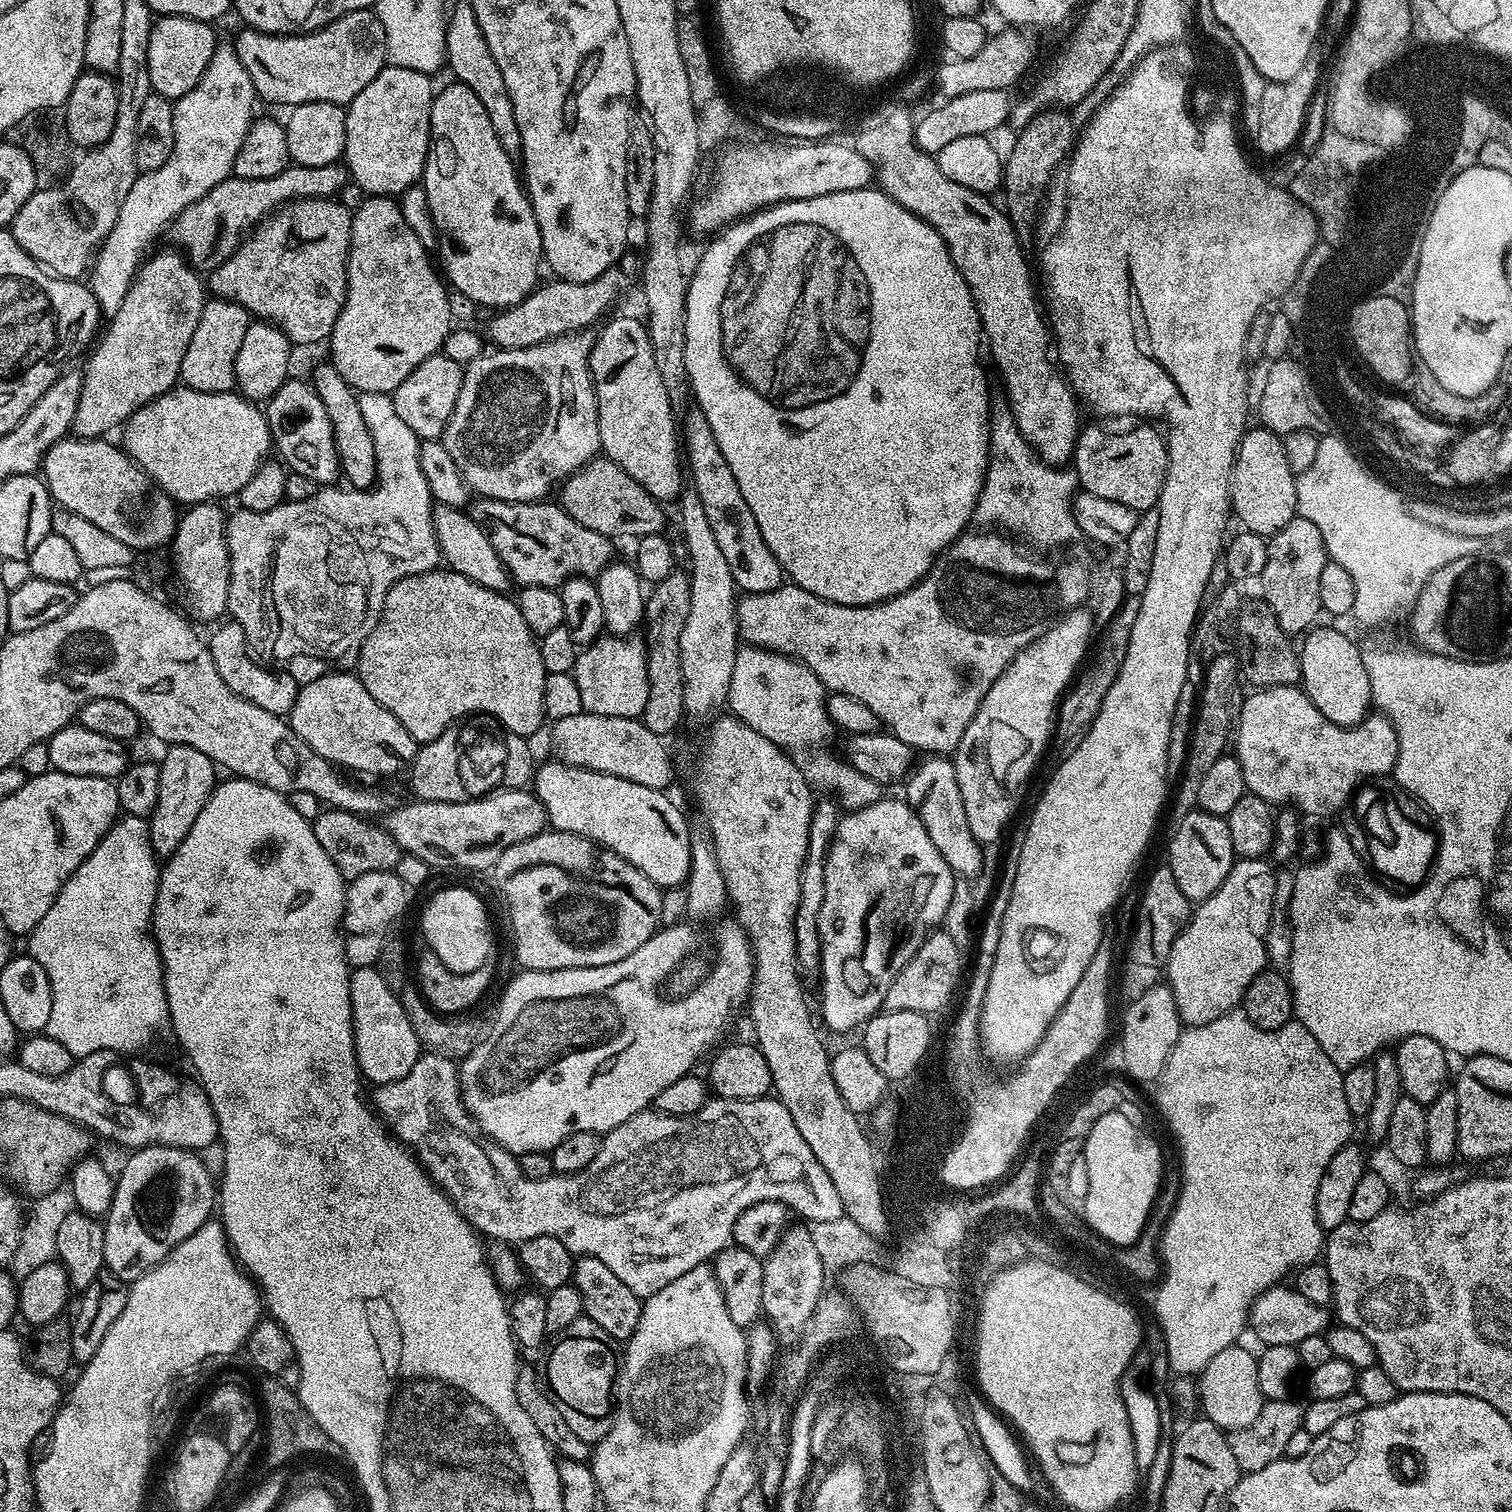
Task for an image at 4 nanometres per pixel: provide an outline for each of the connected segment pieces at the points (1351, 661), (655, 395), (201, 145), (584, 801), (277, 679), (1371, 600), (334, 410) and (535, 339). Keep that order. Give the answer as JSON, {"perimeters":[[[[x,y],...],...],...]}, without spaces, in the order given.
{"perimeters":[[[[1316,626],[1303,637],[1304,645],[1299,645],[1300,679],[1304,693],[1334,722],[1343,728],[1353,728],[1361,724],[1373,707],[1370,694],[1370,678],[1362,662],[1361,645],[1356,645],[1344,632],[1336,628]]],[[[616,316],[600,333],[597,331],[592,341],[590,370],[598,402],[600,452],[618,466],[622,466],[622,470],[626,470],[626,474],[630,474],[630,478],[634,478],[634,482],[638,482],[638,486],[642,486],[646,494],[650,494],[655,500],[675,501],[686,487],[686,472],[682,467],[682,444],[678,439],[677,417],[670,406],[666,385],[662,383],[662,374],[658,374],[658,366],[654,362],[654,350],[648,337],[647,323],[643,319],[635,320],[632,316]]],[[[217,43],[214,58],[210,58],[210,66],[206,66],[206,74],[190,90],[190,94],[182,94],[180,100],[173,103],[174,110],[174,150],[170,158],[166,158],[166,166],[158,166],[153,172],[140,172],[136,177],[130,194],[126,194],[126,202],[122,202],[122,210],[118,210],[118,222],[110,230],[103,244],[100,245],[94,263],[90,268],[90,287],[98,302],[101,313],[111,318],[118,314],[118,306],[126,298],[141,264],[144,263],[150,250],[148,247],[164,232],[164,227],[171,225],[186,206],[198,202],[202,194],[214,190],[218,182],[227,180],[233,175],[234,158],[238,158],[238,150],[242,150],[242,142],[254,119],[252,107],[258,104],[254,90],[254,82],[250,82],[250,74],[246,74],[246,66],[240,61],[240,54],[231,43]]],[[[555,758],[549,761],[535,769],[534,794],[555,831],[585,836],[593,844],[618,854],[662,890],[679,888],[687,881],[692,832],[667,791],[650,790],[650,786],[638,786],[638,782],[626,782],[626,778],[561,764]]],[[[235,622],[227,623],[221,623],[219,625],[221,628],[212,637],[209,635],[206,640],[222,682],[226,682],[226,686],[230,686],[234,694],[246,698],[246,702],[254,702],[254,706],[262,706],[262,710],[270,710],[270,714],[275,716],[287,717],[296,701],[298,681],[289,672],[277,670],[257,659],[252,649],[248,647],[242,626]]],[[[1332,435],[1321,439],[1314,466],[1296,477],[1296,510],[1322,530],[1329,561],[1343,566],[1354,578],[1356,597],[1351,615],[1358,623],[1376,628],[1386,623],[1392,612],[1407,613],[1435,572],[1458,558],[1479,553],[1482,540],[1448,533],[1405,515],[1396,496],[1365,475],[1348,456],[1347,443]]],[[[331,362],[318,365],[312,376],[310,375],[310,383],[322,398],[326,414],[330,414],[334,446],[338,450],[343,479],[354,488],[373,487],[376,482],[376,440],[372,436],[370,426],[366,426],[366,418],[362,418],[362,406],[356,389],[349,386]]],[[[631,254],[625,255],[616,267],[606,270],[590,282],[566,282],[559,278],[549,279],[549,284],[541,283],[532,293],[513,308],[497,311],[488,324],[488,336],[497,349],[525,348],[538,346],[559,336],[569,336],[571,332],[591,329],[592,323],[638,280],[638,260]]]]}

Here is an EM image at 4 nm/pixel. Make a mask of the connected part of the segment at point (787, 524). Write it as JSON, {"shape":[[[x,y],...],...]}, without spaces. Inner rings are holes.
{"shape":[[[869,186],[862,190],[846,190],[838,194],[826,194],[818,198],[805,200],[787,200],[785,204],[776,204],[772,208],[762,208],[751,216],[737,220],[728,225],[715,237],[716,240],[700,256],[696,264],[696,273],[691,273],[686,298],[686,374],[688,388],[696,395],[695,407],[714,430],[714,438],[718,442],[718,450],[722,450],[722,458],[726,458],[726,466],[730,466],[730,474],[734,474],[734,482],[738,482],[738,490],[742,490],[742,498],[746,498],[746,506],[750,506],[750,514],[754,514],[754,522],[758,522],[758,530],[762,530],[762,538],[766,546],[778,558],[784,575],[791,583],[802,590],[814,594],[823,600],[835,604],[862,607],[863,604],[881,604],[891,596],[900,596],[924,579],[924,576],[935,564],[937,556],[949,548],[959,536],[963,536],[968,523],[973,523],[976,503],[984,486],[984,475],[988,470],[988,426],[990,423],[990,403],[988,404],[988,376],[980,365],[980,348],[982,352],[982,329],[980,315],[976,309],[974,298],[970,294],[970,286],[962,278],[958,266],[948,253],[948,247],[925,220],[910,214],[898,202],[890,199],[879,187]]]}

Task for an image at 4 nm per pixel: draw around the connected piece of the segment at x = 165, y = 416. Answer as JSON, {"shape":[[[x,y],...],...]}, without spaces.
{"shape":[[[177,386],[170,389],[169,392],[164,392],[160,396],[155,396],[148,404],[142,404],[131,416],[128,417],[123,425],[122,433],[124,432],[124,441],[122,447],[128,456],[133,460],[139,468],[147,474],[148,479],[152,481],[155,487],[160,491],[172,497],[173,501],[180,506],[191,506],[193,504],[203,504],[205,502],[216,502],[221,498],[219,496],[235,497],[242,490],[242,486],[246,486],[246,482],[250,482],[250,478],[254,478],[254,474],[259,470],[260,465],[265,463],[264,456],[269,451],[273,451],[272,435],[270,434],[270,426],[268,425],[268,417],[263,411],[260,412],[255,403],[247,400],[246,397],[231,392],[199,392],[193,388],[185,388]]]}

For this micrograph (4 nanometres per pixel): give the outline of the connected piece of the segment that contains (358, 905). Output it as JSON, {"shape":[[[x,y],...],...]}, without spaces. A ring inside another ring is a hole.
{"shape":[[[395,871],[375,872],[374,874],[362,874],[362,878],[351,881],[347,885],[344,893],[344,923],[342,931],[344,933],[344,957],[348,960],[352,968],[371,968],[379,961],[382,954],[382,946],[390,938],[388,932],[392,928],[392,923],[404,912],[404,907],[408,904],[409,889],[396,877]]]}

